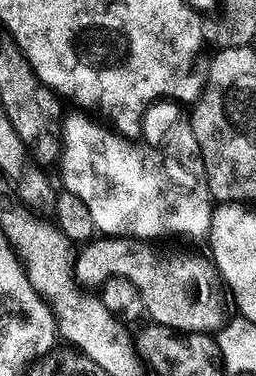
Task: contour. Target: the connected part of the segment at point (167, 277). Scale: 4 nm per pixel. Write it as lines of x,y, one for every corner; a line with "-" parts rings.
103,235
92,239
78,250
75,278
84,287
101,287
111,277
129,278
141,291
146,316
160,327
209,334
222,329
229,321
229,293
214,260
199,253
170,253
155,245
133,237

